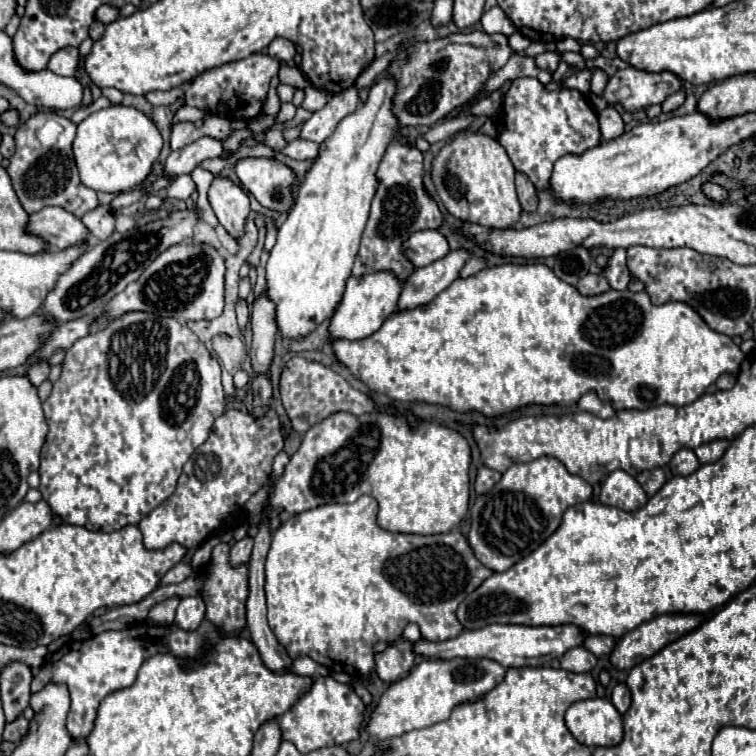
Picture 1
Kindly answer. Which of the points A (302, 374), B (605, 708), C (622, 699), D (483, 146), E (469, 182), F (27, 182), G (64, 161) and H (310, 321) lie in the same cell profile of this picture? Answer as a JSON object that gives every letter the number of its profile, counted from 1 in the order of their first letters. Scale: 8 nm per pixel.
{"A":1,"B":2,"C":3,"D":4,"E":4,"F":5,"G":5,"H":6}

